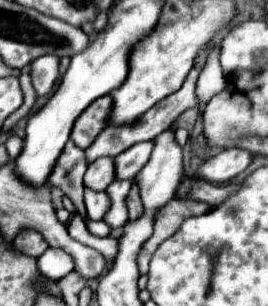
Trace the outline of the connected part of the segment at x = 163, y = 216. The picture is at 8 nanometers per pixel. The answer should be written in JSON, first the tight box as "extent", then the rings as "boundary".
{"extent":[137,198,211,274],"boundary":[[[173,198],[163,208],[159,208],[159,212],[155,212],[155,218],[153,218],[153,234],[143,244],[143,250],[139,252],[139,258],[137,258],[139,272],[147,274],[149,260],[151,260],[153,252],[157,250],[157,246],[161,242],[165,242],[167,238],[171,238],[187,218],[197,216],[197,214],[205,214],[209,210],[211,210],[211,206],[207,206],[203,202],[185,200],[185,198]]]}

